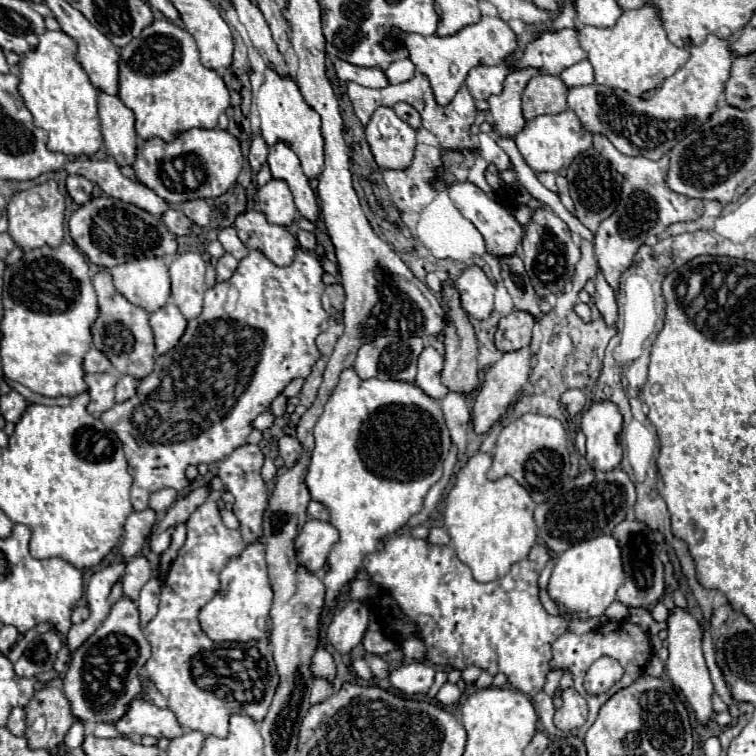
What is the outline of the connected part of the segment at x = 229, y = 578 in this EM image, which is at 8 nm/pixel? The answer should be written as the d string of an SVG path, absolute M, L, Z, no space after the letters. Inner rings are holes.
M245 544L243 552L225 564L219 580L219 592L199 612L203 632L215 642L249 642L263 638L269 632L269 610L273 600L265 566L265 544Z

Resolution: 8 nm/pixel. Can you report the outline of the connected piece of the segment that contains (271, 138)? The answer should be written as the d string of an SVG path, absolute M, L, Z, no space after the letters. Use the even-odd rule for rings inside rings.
M265 68L265 82L261 84L259 92L257 92L257 108L259 108L259 116L261 116L261 134L265 138L265 142L271 146L271 142L283 140L287 142L287 146L291 146L291 150L297 154L297 158L301 160L303 172L307 178L315 178L321 174L323 170L323 136L321 136L321 118L319 114L305 102L297 82L293 76L281 76L271 68Z

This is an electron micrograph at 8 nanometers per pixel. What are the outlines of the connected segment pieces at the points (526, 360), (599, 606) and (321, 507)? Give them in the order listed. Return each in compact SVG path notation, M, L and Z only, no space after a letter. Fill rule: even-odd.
M531 346L519 348L515 352L505 352L501 356L501 360L495 362L485 372L483 386L481 386L481 390L479 390L477 398L475 398L475 404L473 404L473 426L475 426L475 432L487 432L507 412L507 408L517 402L517 398L521 394L521 388L527 382L529 372L531 372L531 356L533 356Z
M603 534L585 542L579 542L565 550L555 566L549 580L549 596L557 606L569 612L583 612L587 616L603 616L611 602L615 602L615 592L625 582L621 548L611 534Z
M311 500L311 502L309 502L307 514L309 514L311 518L323 520L323 522L327 522L327 520L329 520L329 510L327 510L327 506L325 506L325 504L321 504L321 502L317 502L317 500Z

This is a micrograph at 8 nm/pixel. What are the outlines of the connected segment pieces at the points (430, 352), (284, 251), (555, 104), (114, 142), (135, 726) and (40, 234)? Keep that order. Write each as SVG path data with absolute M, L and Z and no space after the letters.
M427 346L419 356L415 384L435 400L445 398L449 392L447 386L441 386L441 354L431 346Z
M259 210L241 212L235 218L233 228L237 230L237 236L247 248L263 252L277 266L291 264L295 256L293 234L285 226L269 224L263 212Z
M539 74L531 78L523 92L523 116L525 120L543 116L543 114L559 114L567 110L567 92L569 86L559 76Z
M99 90L99 120L107 154L117 164L133 164L137 148L133 112L117 96Z
M133 698L123 718L113 722L123 736L153 736L175 738L183 734L175 714L169 708L157 708L145 698Z
M47 180L35 188L17 192L7 204L9 234L25 252L39 246L59 246L63 240L63 220L65 220L65 198L57 188L55 180Z

